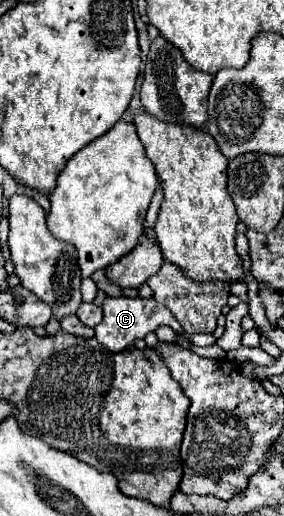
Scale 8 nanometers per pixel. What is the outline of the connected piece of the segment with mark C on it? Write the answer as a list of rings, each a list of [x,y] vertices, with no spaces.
[[[108,296],[102,304],[102,310],[104,310],[104,320],[94,328],[96,340],[112,352],[122,352],[122,350],[130,348],[134,344],[134,340],[140,340],[146,334],[154,332],[160,324],[166,324],[166,326],[174,328],[176,332],[182,332],[178,320],[172,316],[172,312],[168,312],[168,308],[164,308],[164,304],[156,304],[156,300],[152,300],[152,298],[140,298],[140,296],[112,298],[112,296]]]

